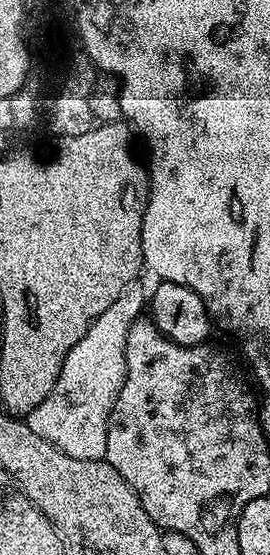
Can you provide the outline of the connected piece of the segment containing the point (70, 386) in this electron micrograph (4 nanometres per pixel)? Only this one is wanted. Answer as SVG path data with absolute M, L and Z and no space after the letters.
M141 281L130 282L108 309L84 332L80 344L68 352L64 368L56 380L56 388L48 392L48 400L40 404L24 421L36 436L48 440L60 452L76 460L103 461L106 456L106 425L112 408L124 388L126 379L126 345L128 330L137 318L143 317L148 306L148 290Z

